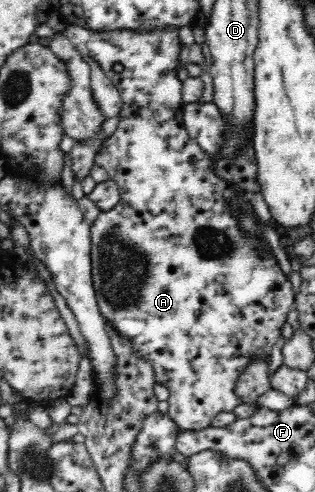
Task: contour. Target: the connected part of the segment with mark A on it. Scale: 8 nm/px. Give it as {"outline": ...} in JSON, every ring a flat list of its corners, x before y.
{"outline":[[68,24,63,30,63,34,72,41,80,53,84,56,90,56,92,60,98,62,106,76,118,89,121,98,116,131,102,142,93,162,94,165,100,166,108,172,108,176,118,183,120,190,120,202,108,212,101,212,96,221,91,224,91,277,99,301,99,309,107,321,107,325,116,331,116,335,131,344,132,354,137,359,147,360,152,365,155,384,162,384,170,390,167,410,170,420,179,430,193,431,210,427,215,416,220,412,231,412,241,404,234,392,236,377,249,361,249,357,264,355,270,359,272,346,282,334,281,329,286,323,287,314,294,308,295,292,292,290,288,275,282,272,278,263,270,259,258,259,251,240,246,240,238,231,236,219,230,215,228,204,225,201,226,181,216,173,212,155,204,151,194,139,189,137,183,119,183,108,187,102,183,99,183,84,178,78,182,45,180,30,178,25,164,25,159,29,150,30,140,29,140,27,90,30]]}

